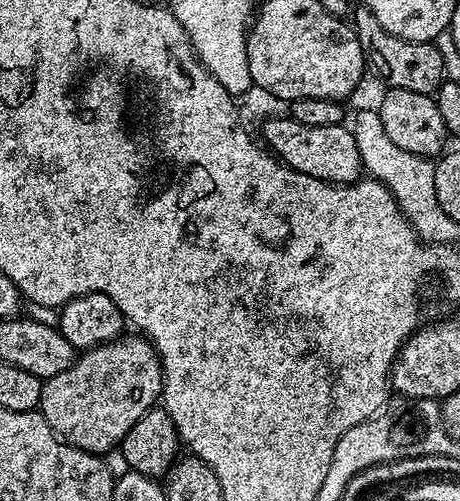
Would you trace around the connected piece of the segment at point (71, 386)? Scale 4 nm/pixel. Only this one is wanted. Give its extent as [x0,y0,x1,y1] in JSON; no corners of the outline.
[38,333,163,456]

